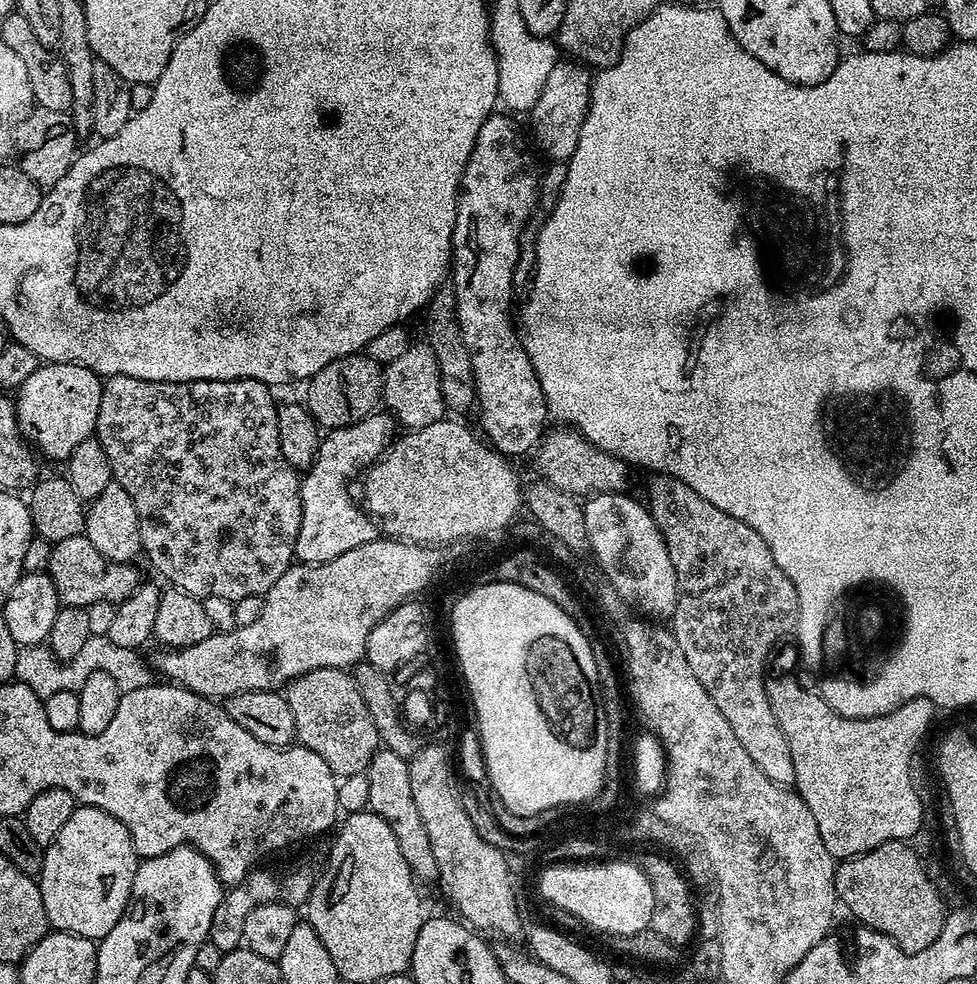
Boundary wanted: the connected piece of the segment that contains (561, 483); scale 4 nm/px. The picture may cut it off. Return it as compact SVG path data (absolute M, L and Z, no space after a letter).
M560 426L557 429L557 432L549 431L541 439L535 453L536 464L544 475L541 477L547 483L577 498L587 498L598 492L624 492L627 489L630 468L625 461L610 452L603 452L601 448L595 448L585 436L571 427Z

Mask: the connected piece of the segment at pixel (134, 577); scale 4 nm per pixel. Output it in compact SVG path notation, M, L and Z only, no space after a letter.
M81 534L74 538L66 538L52 546L52 557L47 573L58 590L61 605L70 608L88 608L94 602L118 605L126 598L130 598L130 594L134 594L134 590L142 583L142 577L132 567L131 563L119 564L102 558L102 554L98 554L98 550L90 546L87 536Z

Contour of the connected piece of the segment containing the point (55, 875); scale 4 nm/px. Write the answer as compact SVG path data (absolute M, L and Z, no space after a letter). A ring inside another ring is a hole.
M77 806L56 841L44 850L38 883L49 925L58 932L103 940L128 909L137 863L132 835L118 818L100 808Z

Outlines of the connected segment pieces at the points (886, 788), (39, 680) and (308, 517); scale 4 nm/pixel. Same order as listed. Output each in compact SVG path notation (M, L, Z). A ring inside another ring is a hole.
M788 676L781 680L769 679L767 685L774 718L778 718L778 726L782 726L786 742L790 742L796 775L795 791L806 802L810 814L814 814L818 834L834 859L839 862L861 856L863 852L874 850L891 840L911 841L913 834L919 832L925 823L924 804L912 785L912 755L938 713L937 705L925 696L919 696L884 716L851 720L835 712L813 689L811 692L803 688Z
M89 636L86 646L74 654L69 660L59 660L48 646L24 646L20 648L18 662L16 663L15 679L21 684L30 686L34 694L40 697L50 694L62 694L62 690L79 693L80 688L86 683L86 678L95 672L110 674L118 682L121 693L138 690L142 686L154 683L154 668L140 657L141 653L135 648L114 646L107 636Z
M377 410L369 416L362 418L352 425L344 428L331 429L321 439L320 447L316 450L316 455L312 462L312 467L307 469L306 475L300 482L300 501L302 502L302 522L298 530L296 539L295 559L302 564L325 564L342 554L346 550L354 550L366 542L377 539L378 524L368 515L367 511L359 503L352 501L352 496L348 493L348 483L352 479L359 477L361 473L372 467L386 449L393 443L397 435L398 425L387 411Z

